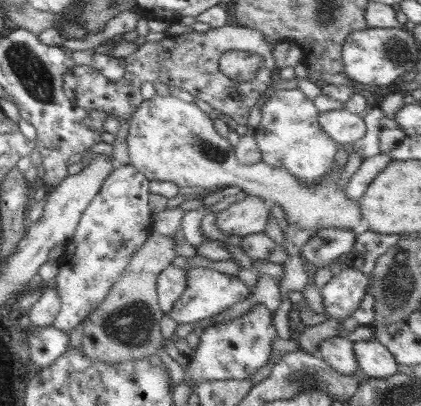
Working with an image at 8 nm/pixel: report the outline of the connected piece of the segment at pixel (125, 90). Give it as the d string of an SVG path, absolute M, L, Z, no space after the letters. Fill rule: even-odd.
M238 25L210 28L207 32L174 34L164 36L158 42L144 42L135 52L124 58L125 74L122 79L112 82L97 69L90 66L74 66L63 77L63 91L75 106L85 110L106 112L109 116L129 121L134 110L142 104L141 85L144 81L162 82L168 87L181 87L194 97L203 99L219 115L230 115L240 126L247 126L250 109L257 105L262 93L265 93L271 79L279 69L272 54L272 43L266 42L266 36L260 30ZM228 50L244 50L262 56L262 67L254 80L231 80L220 71L220 56Z

